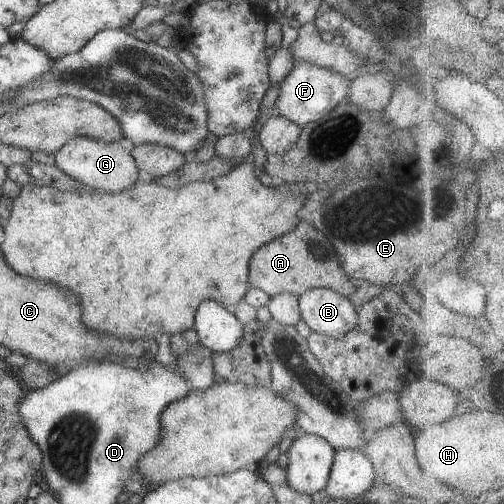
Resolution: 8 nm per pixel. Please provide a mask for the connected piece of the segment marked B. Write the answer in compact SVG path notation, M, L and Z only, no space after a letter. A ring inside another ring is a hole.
M314 287L299 295L299 309L312 331L330 338L342 338L359 321L358 307L348 297L324 287Z

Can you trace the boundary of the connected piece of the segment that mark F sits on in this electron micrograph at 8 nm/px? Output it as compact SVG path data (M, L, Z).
M294 63L292 71L279 85L279 97L275 102L276 113L302 128L305 124L317 121L322 115L334 110L338 103L347 102L350 83L344 75L306 63Z

